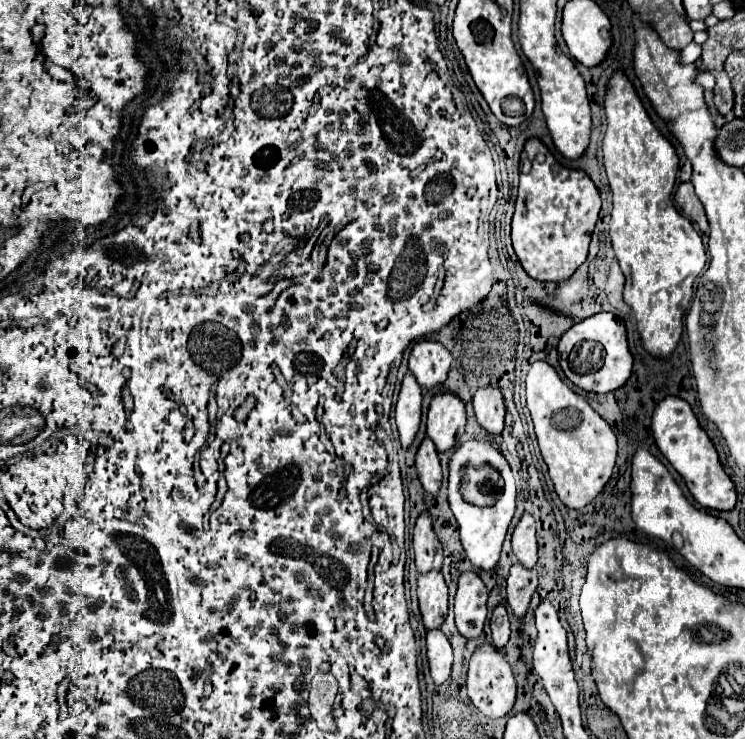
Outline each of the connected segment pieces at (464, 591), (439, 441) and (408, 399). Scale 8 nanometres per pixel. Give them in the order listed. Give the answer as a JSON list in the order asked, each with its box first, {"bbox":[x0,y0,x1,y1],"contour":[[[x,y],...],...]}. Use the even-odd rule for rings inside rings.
[{"bbox":[454,571,486,639],"contour":[[[464,571],[458,579],[458,591],[454,597],[456,627],[466,639],[482,635],[486,621],[486,585],[474,571]]]},{"bbox":[428,391,466,451],"contour":[[[448,391],[432,397],[428,409],[428,435],[436,443],[438,451],[452,449],[464,433],[464,425],[466,409],[456,393]]]},{"bbox":[394,369,422,449],"contour":[[[408,369],[404,379],[402,379],[402,389],[400,389],[400,397],[394,409],[396,415],[396,425],[398,425],[398,433],[400,433],[400,443],[406,449],[412,441],[414,435],[420,427],[420,405],[422,405],[422,387],[418,385],[416,377],[412,377],[412,371]]]}]

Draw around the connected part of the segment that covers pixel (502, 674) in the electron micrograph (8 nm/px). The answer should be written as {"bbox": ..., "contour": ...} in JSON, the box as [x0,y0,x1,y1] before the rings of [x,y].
{"bbox":[466,643,516,719],"contour":[[[482,643],[470,657],[470,667],[466,675],[466,689],[470,701],[490,719],[500,719],[510,715],[514,697],[516,697],[516,679],[510,663],[504,659],[504,653],[492,643]]]}

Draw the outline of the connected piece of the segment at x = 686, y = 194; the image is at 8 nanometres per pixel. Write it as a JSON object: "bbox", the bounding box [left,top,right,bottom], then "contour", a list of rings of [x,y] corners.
{"bbox":[674,183,708,233],"contour":[[[680,183],[676,193],[674,193],[674,201],[680,205],[682,213],[698,225],[698,229],[702,233],[708,233],[708,219],[706,219],[706,213],[704,213],[704,207],[700,203],[700,199],[696,197],[694,193],[694,187],[692,183]]]}

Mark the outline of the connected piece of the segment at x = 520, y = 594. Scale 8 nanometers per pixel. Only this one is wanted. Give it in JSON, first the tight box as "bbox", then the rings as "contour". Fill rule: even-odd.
{"bbox":[506,563,538,619],"contour":[[[514,563],[510,567],[506,601],[518,619],[522,619],[526,615],[526,609],[536,591],[536,585],[538,585],[538,575],[534,569],[524,569],[524,565],[520,565],[520,563]]]}

